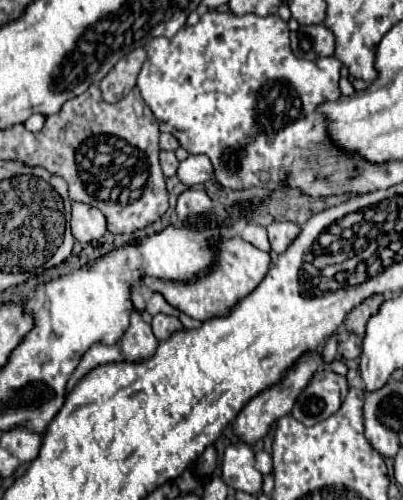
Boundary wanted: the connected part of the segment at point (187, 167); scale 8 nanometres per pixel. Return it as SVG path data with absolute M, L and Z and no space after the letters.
M189 155L185 161L181 161L177 169L177 177L183 185L193 187L209 181L213 177L213 167L209 157L205 155Z

